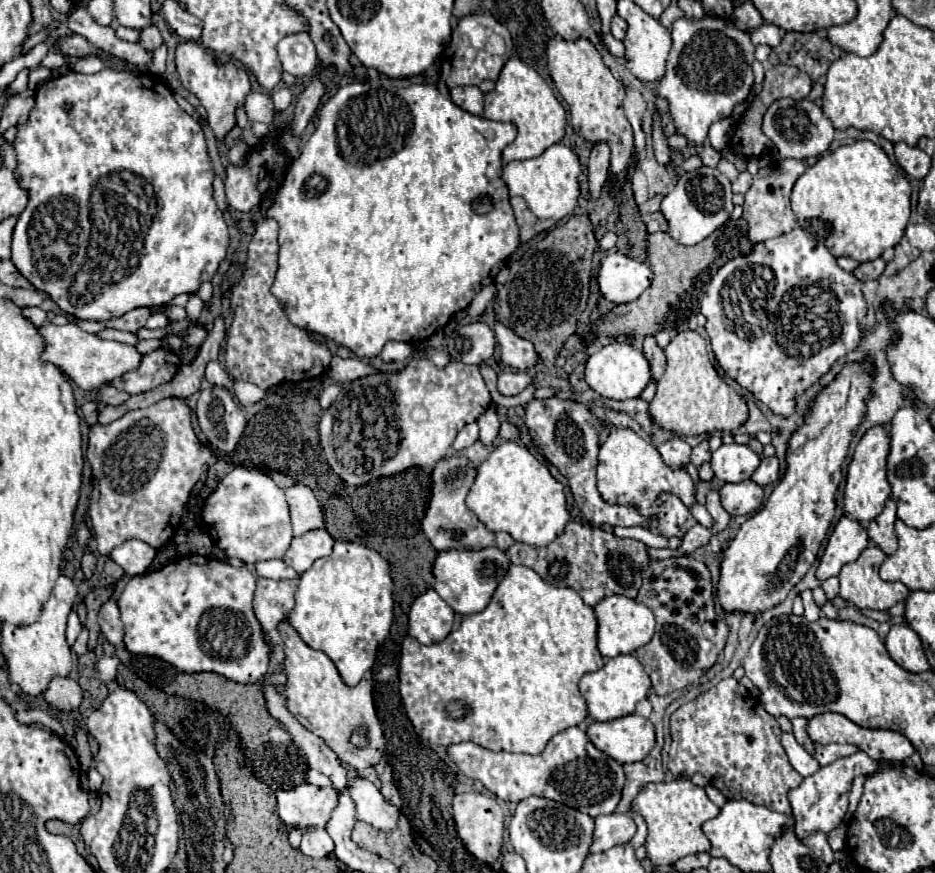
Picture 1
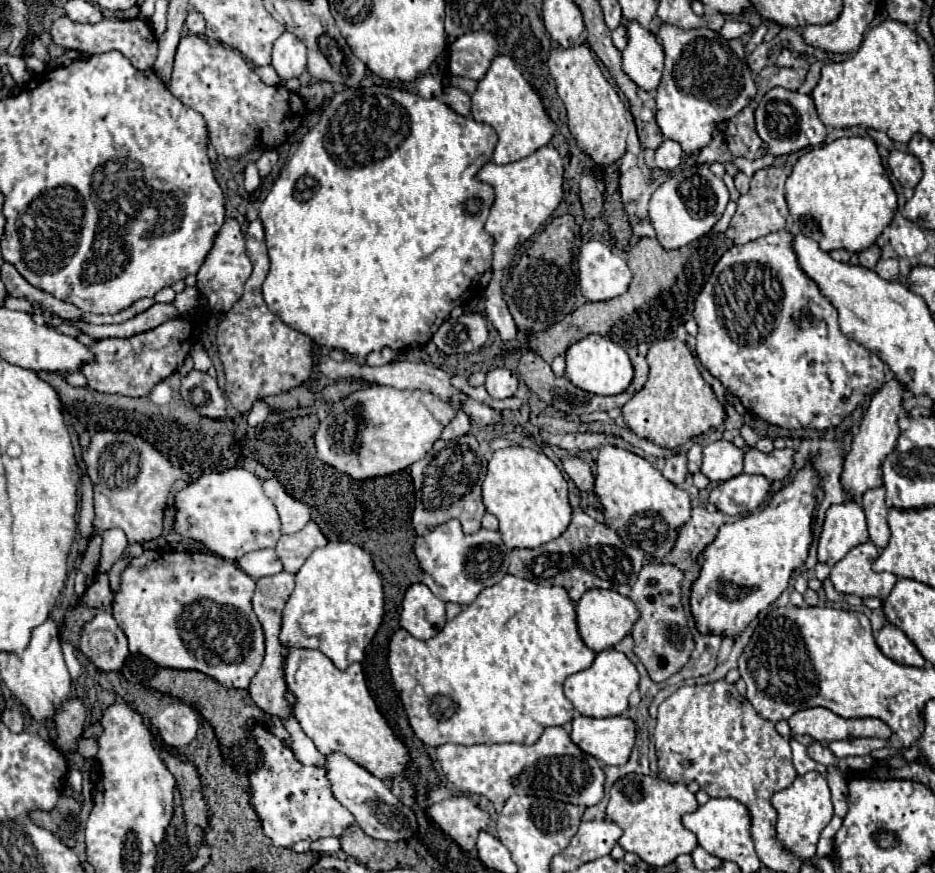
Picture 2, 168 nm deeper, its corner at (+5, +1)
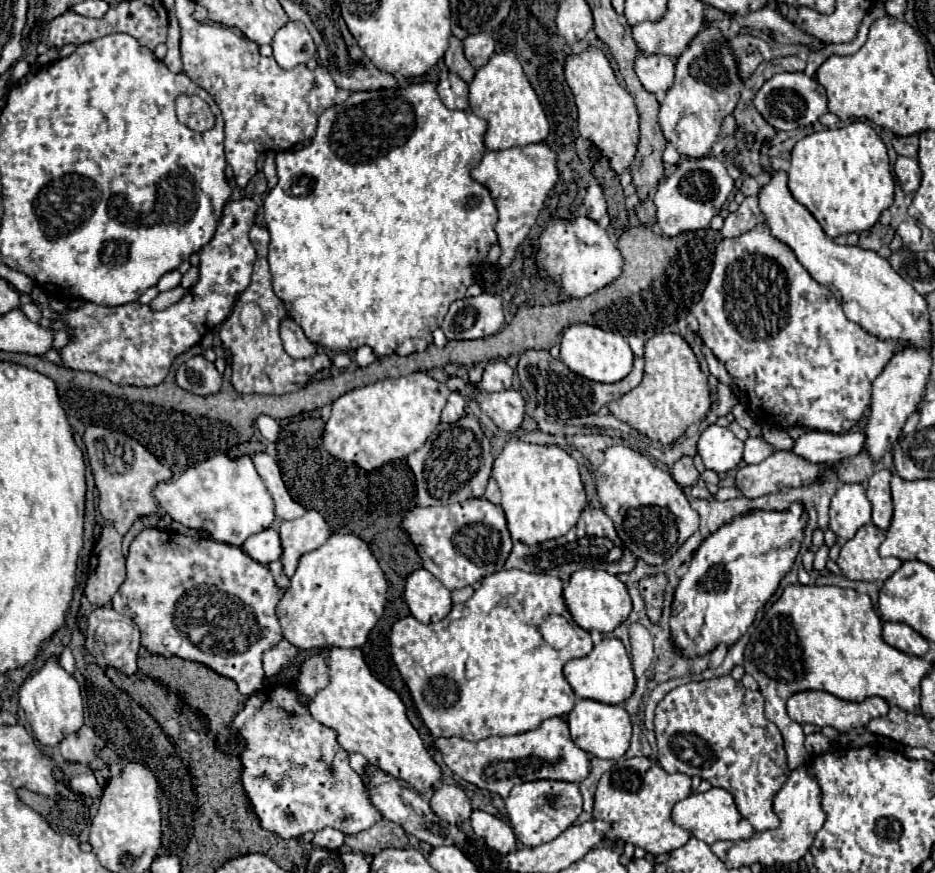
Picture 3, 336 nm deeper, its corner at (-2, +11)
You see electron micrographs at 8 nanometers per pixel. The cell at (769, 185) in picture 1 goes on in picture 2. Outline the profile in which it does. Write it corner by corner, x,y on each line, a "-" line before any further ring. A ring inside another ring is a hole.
776,166
758,170
750,182
748,194
740,196
736,202
736,212
726,230
726,238
730,238
734,244
746,244
746,242
766,236
770,232
784,230
786,218
788,218
788,208
786,208
786,200
784,200
784,182
786,182
786,174
784,174
784,170
780,170

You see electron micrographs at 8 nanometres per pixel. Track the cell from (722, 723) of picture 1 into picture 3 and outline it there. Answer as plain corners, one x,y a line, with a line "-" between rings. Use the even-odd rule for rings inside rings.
731,676
687,682
671,690
655,710
655,736
659,746
659,762
665,772
683,772
689,776
701,776
711,786
725,788
735,796
739,812
751,822
757,832
773,830
779,826
779,818
773,810
773,798
785,784
791,772
787,766
787,754
779,728
765,716
763,698
759,692
745,690
741,682

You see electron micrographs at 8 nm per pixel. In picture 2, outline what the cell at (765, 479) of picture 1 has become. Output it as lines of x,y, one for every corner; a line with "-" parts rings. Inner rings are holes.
746,448
744,450
744,472
762,474
768,480
784,480
794,466
792,456
794,456
792,448
772,450
770,454
764,454
756,448

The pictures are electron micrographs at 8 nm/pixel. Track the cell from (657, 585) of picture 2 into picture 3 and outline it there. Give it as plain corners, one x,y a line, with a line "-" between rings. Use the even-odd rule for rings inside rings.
659,572
653,576
645,576
639,582
639,594
645,602
645,612
653,624
659,622
661,612
663,612
663,602
665,602
665,588
667,588
667,574

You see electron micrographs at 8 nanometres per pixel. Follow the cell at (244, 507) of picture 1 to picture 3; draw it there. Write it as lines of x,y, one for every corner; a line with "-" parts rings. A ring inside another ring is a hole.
217,454
185,470
177,480
157,484
153,492
159,506
165,508
175,522
187,528
205,530
213,540
231,546
241,546
249,536
271,528
275,522
273,498
257,474
251,456
231,460
225,454

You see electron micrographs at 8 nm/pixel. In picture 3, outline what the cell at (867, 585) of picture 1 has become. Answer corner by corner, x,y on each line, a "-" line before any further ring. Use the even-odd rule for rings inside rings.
873,524
863,526
855,538
843,544
839,554
839,568
849,580
865,580
865,582
885,582
901,568
899,558
881,558
877,554
881,542
885,540
885,532

